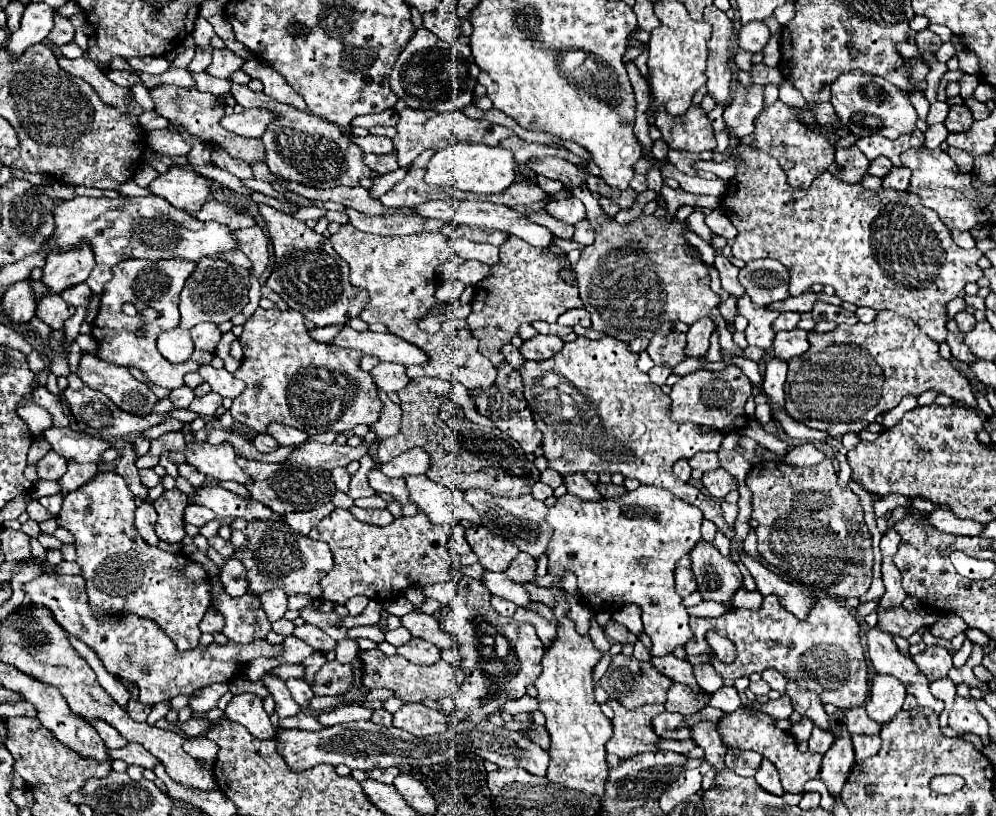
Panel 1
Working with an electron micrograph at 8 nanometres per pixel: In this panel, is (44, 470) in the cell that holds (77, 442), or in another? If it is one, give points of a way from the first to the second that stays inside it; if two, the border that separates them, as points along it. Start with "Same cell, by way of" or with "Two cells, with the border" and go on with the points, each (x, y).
Two cells, with the border (52, 448), (59, 455), (62, 455), (68, 461)

